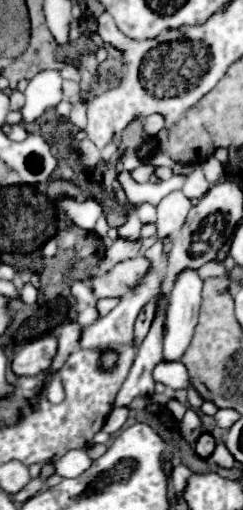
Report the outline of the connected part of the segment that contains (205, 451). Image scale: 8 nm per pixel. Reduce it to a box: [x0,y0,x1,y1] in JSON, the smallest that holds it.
[196,433,216,459]

